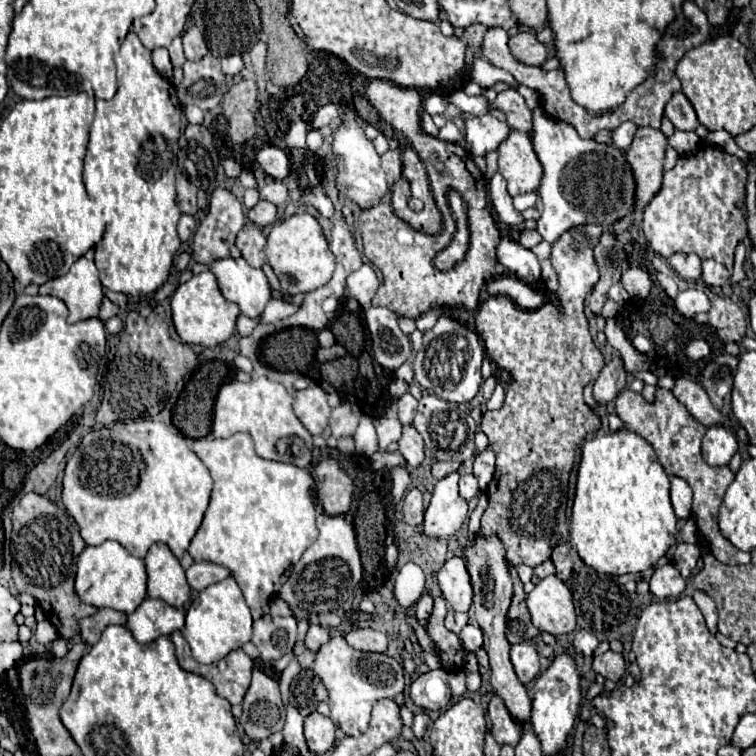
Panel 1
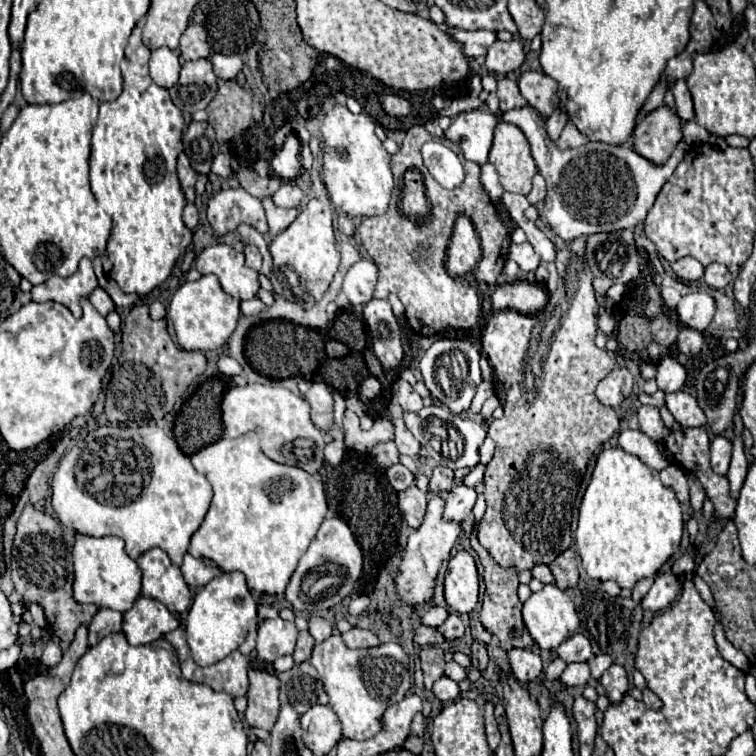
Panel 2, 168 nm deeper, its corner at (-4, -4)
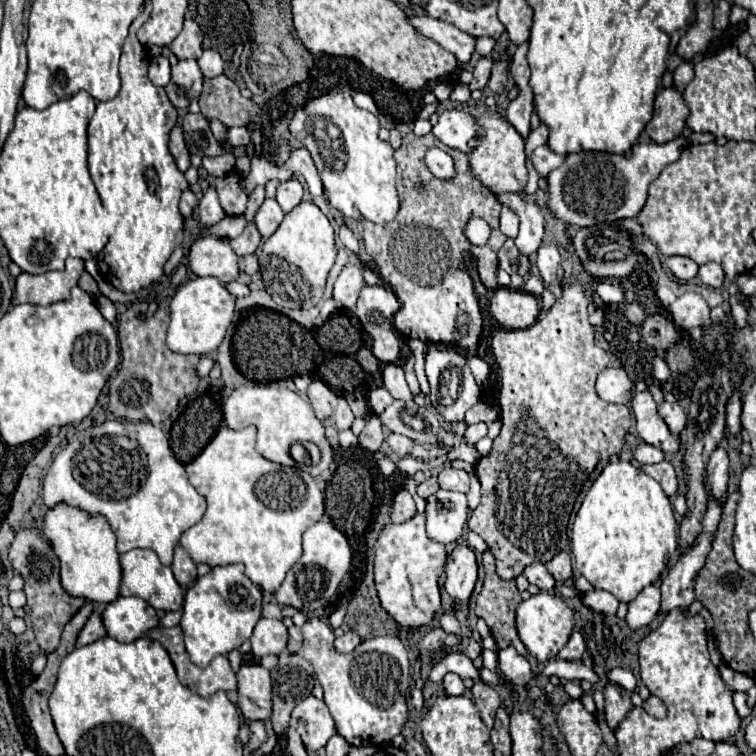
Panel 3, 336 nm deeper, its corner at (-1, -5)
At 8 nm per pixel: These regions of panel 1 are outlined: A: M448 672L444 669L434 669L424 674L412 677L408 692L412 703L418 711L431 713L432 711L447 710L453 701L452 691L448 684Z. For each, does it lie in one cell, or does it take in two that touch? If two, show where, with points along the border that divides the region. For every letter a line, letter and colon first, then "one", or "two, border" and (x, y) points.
A: one

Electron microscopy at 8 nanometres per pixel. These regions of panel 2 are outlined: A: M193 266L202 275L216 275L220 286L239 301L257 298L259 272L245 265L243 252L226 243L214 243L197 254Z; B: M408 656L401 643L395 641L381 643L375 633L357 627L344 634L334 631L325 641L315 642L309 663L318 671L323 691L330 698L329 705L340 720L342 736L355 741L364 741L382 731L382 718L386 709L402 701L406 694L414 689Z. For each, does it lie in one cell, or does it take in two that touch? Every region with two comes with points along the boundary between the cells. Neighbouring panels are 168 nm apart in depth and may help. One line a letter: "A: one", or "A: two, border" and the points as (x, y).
A: one
B: two, border (341, 634), (341, 639), (350, 648), (375, 646), (381, 643)

